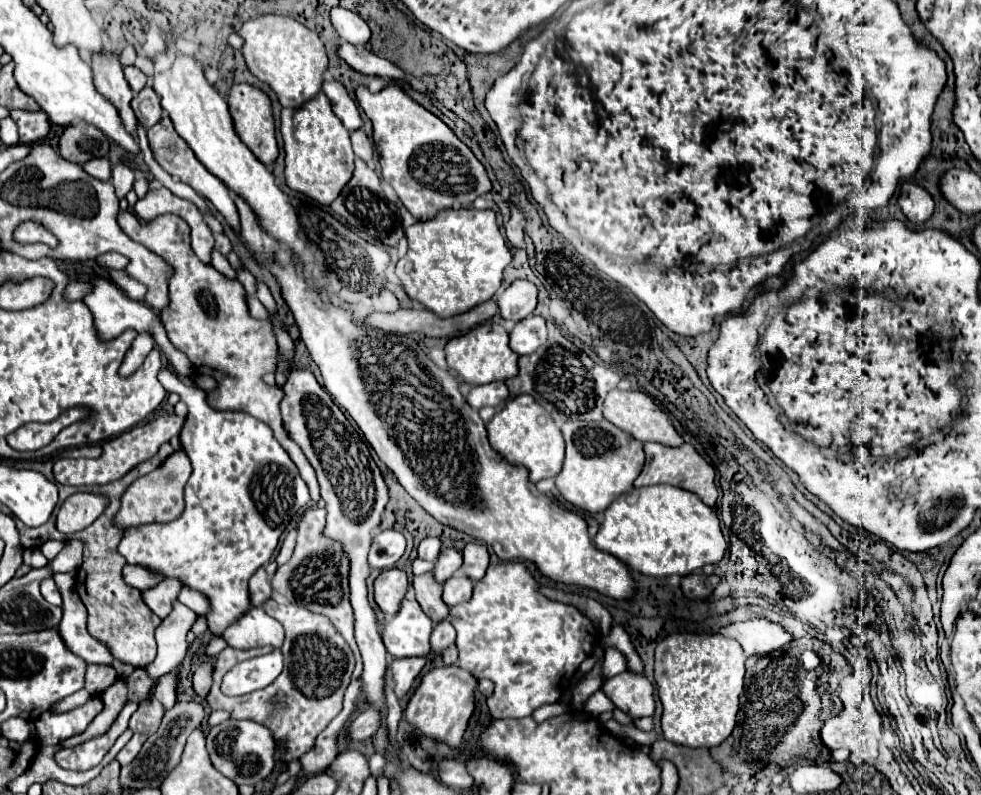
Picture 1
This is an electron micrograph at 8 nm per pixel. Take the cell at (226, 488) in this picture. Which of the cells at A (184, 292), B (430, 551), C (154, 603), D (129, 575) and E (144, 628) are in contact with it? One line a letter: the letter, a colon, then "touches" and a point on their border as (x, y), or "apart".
A: touches (262, 422)
B: apart
C: touches (176, 578)
D: touches (146, 568)
E: touches (118, 545)

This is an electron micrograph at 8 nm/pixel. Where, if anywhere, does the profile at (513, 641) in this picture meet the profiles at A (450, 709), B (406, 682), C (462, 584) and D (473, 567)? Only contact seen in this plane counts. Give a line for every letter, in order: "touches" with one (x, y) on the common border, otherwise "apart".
A: touches (467, 670)
B: apart
C: touches (467, 600)
D: touches (484, 575)

